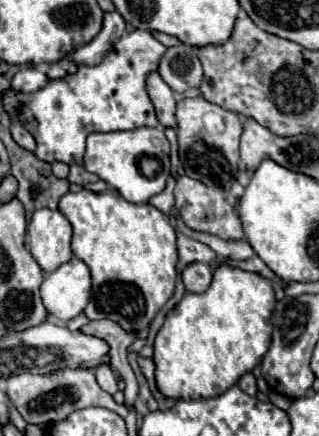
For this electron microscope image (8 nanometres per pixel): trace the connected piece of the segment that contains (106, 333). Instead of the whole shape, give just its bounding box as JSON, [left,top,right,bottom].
[81,320,139,406]

